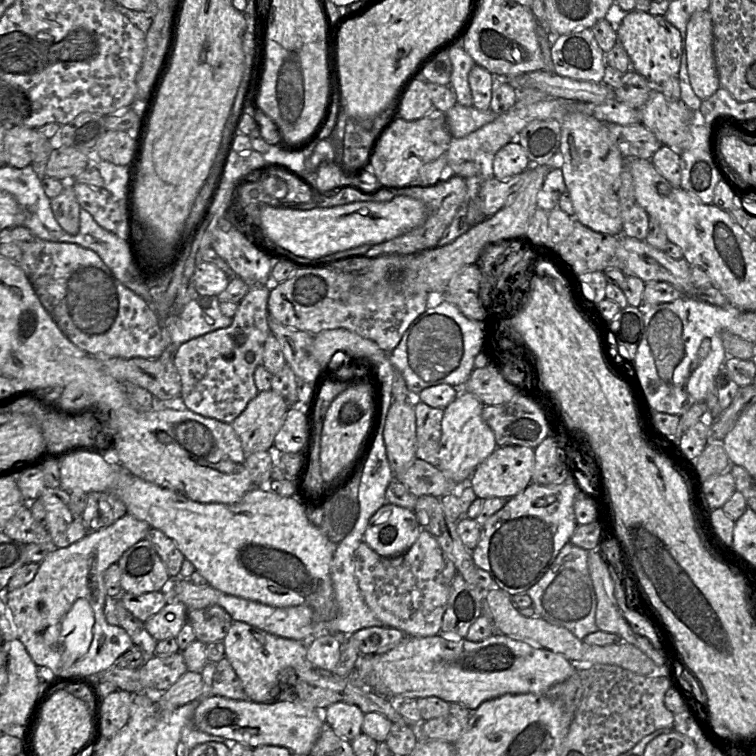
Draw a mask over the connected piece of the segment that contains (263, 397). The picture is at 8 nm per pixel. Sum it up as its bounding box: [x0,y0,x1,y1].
[231,390,290,455]

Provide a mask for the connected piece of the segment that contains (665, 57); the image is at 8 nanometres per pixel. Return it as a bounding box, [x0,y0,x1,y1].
[616,10,681,85]

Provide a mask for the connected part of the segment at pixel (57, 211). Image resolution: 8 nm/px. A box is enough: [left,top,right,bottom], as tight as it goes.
[50,183,80,234]

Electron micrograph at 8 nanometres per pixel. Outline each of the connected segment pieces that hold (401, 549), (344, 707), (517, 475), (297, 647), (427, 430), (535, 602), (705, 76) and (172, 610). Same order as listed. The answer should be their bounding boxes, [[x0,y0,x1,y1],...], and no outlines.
[[363,503,421,557],[324,702,364,741],[469,446,534,498],[223,621,315,703],[414,399,444,467],[526,542,598,640],[686,10,719,99],[145,600,187,642]]

